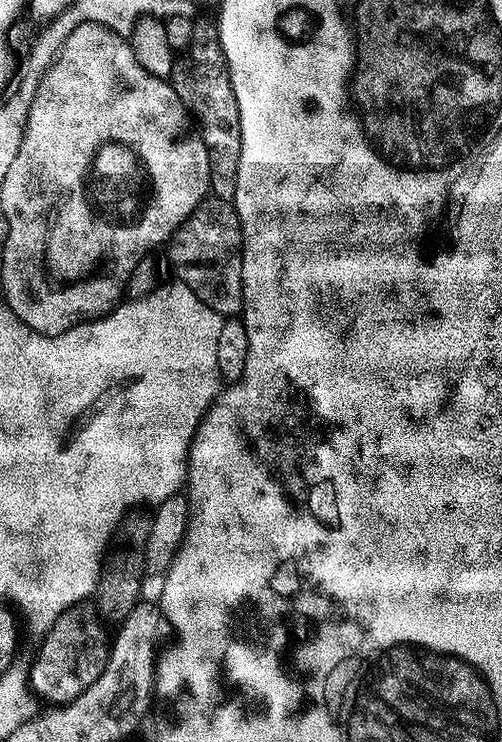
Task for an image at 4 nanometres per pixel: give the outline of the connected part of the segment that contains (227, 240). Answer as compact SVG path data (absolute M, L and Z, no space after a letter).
M206 198L180 224L178 231L166 245L168 260L172 263L175 279L180 280L210 310L225 318L236 318L244 311L242 294L242 249L244 235L240 219L231 203Z

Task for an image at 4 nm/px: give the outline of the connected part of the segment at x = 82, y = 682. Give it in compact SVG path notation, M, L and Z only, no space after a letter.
M81 602L67 608L43 637L44 646L32 668L31 687L34 690L36 687L46 699L53 700L53 705L63 706L81 696L90 686L94 686L96 679L108 667L110 636L104 633L100 622L102 620L96 608L91 603Z

